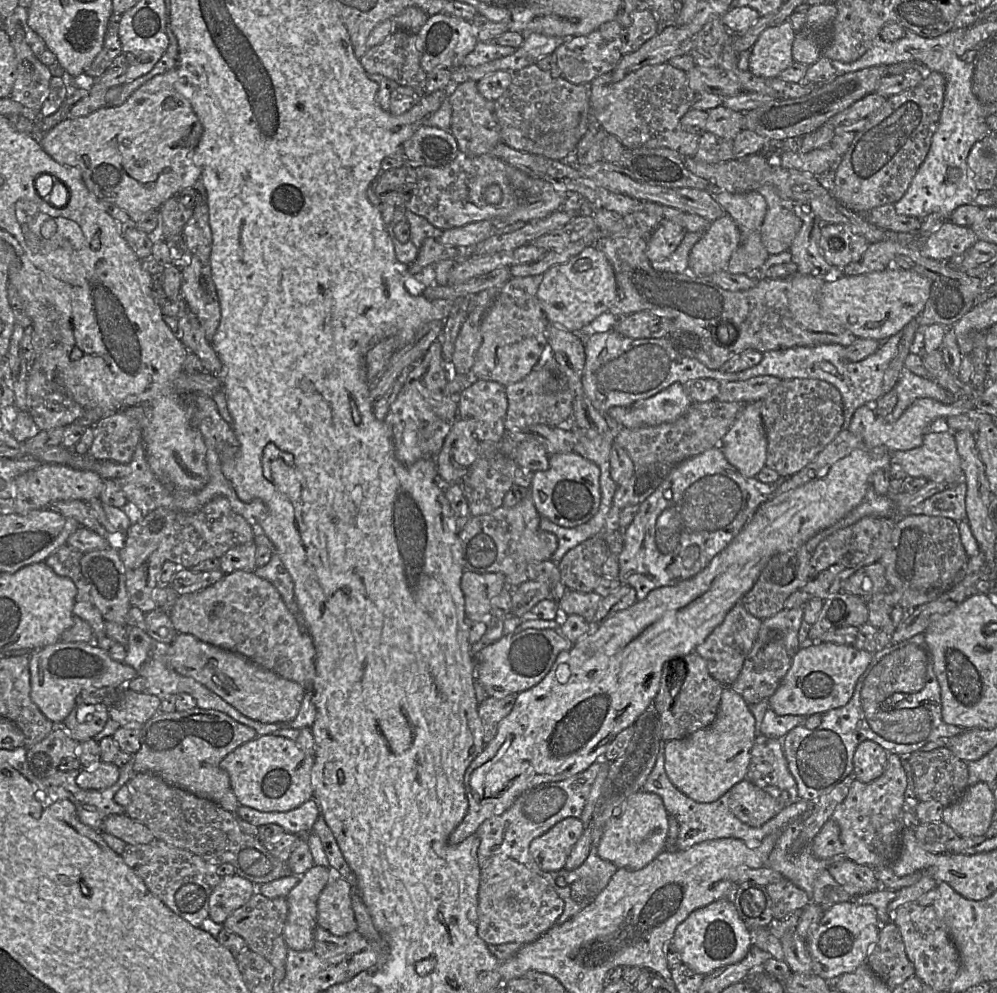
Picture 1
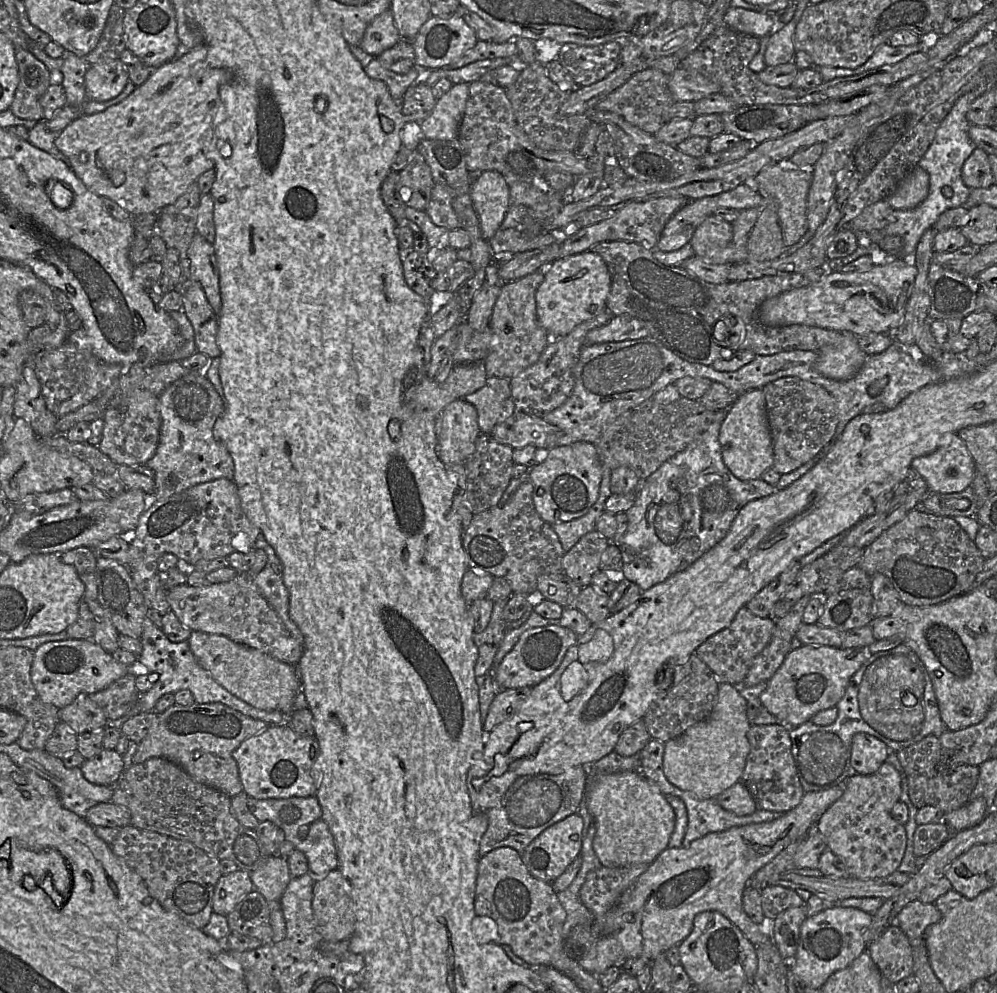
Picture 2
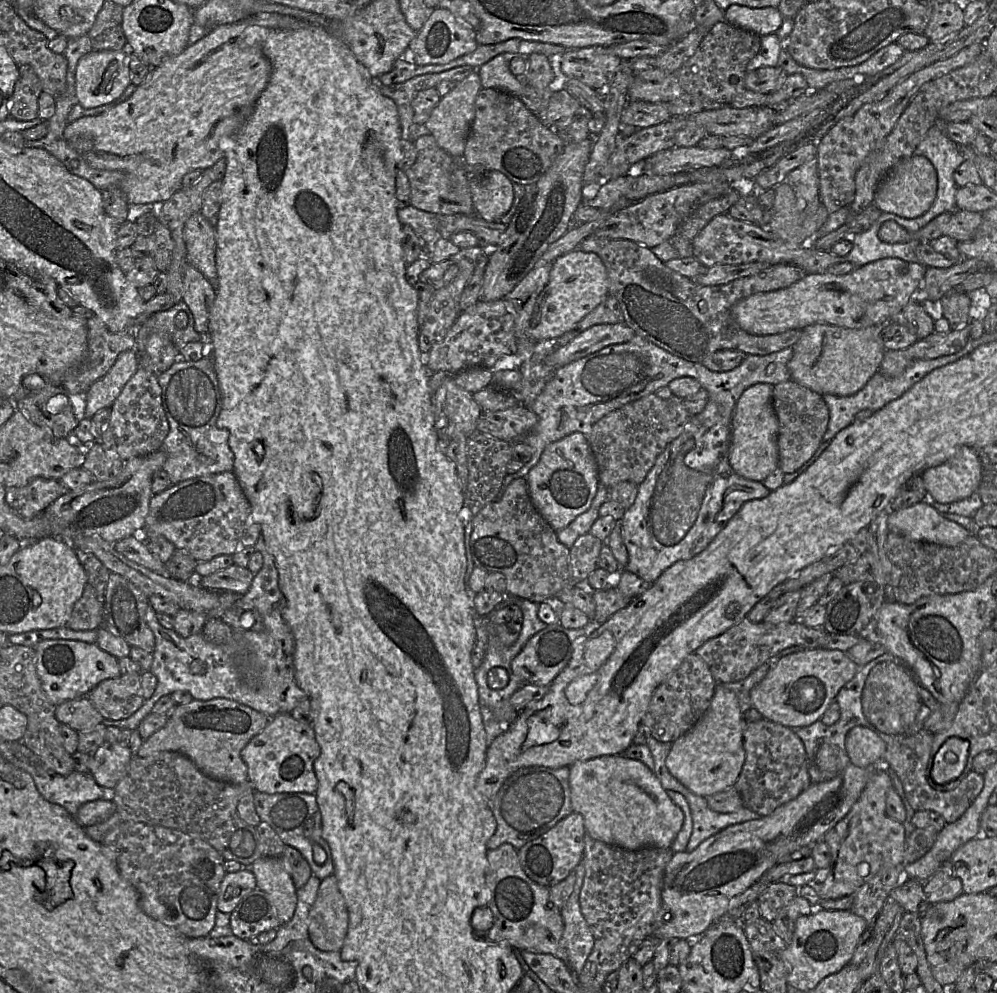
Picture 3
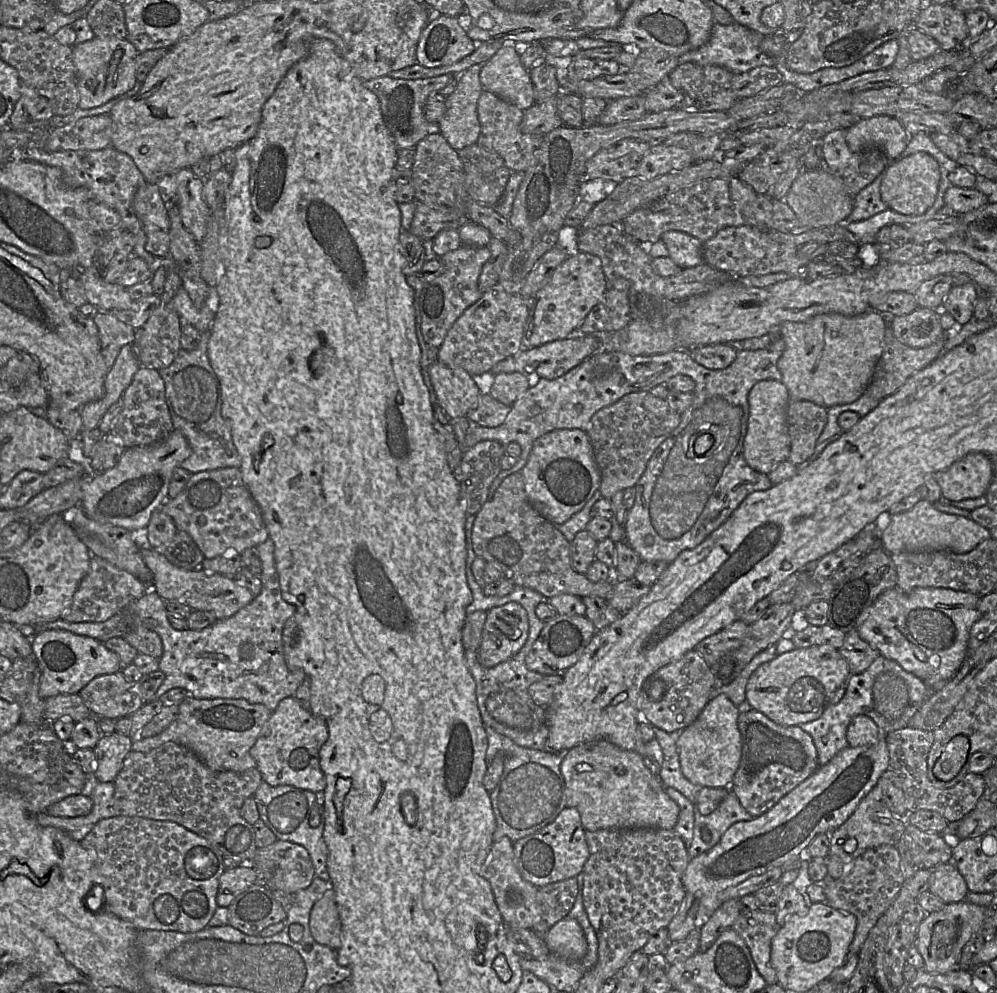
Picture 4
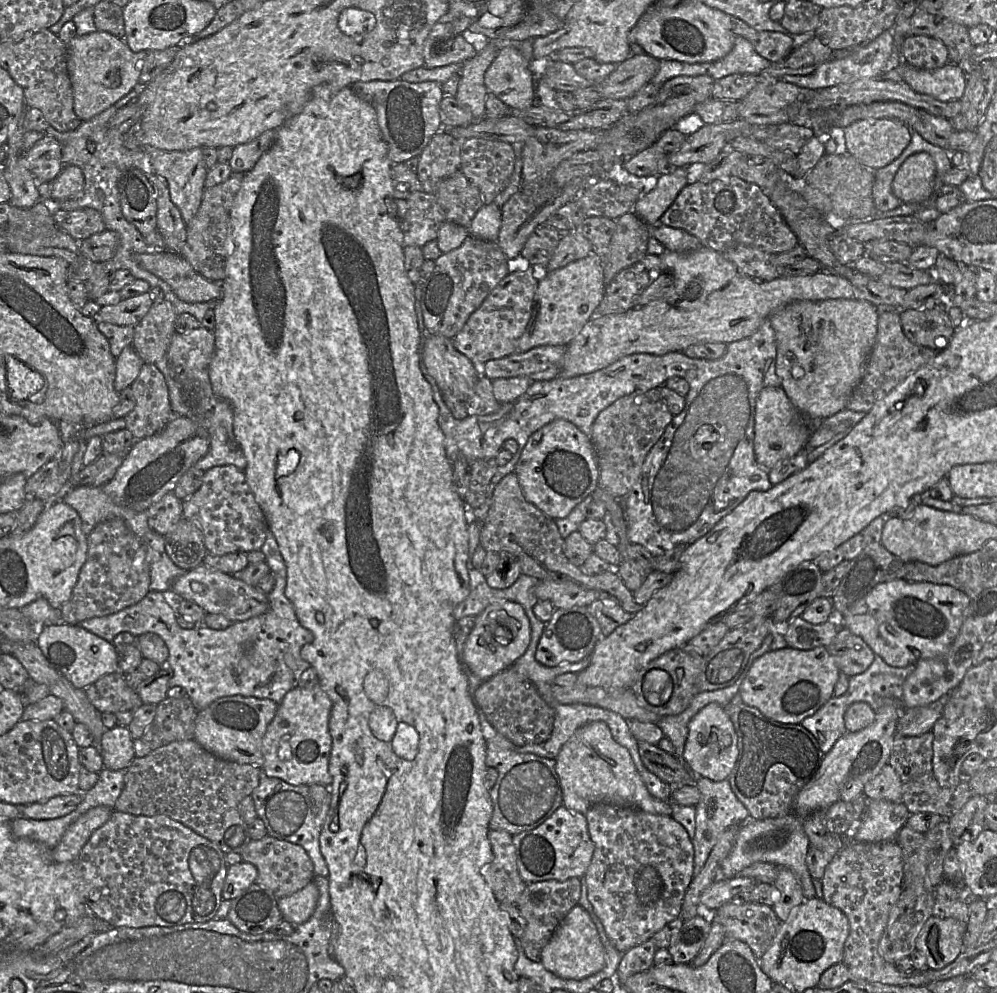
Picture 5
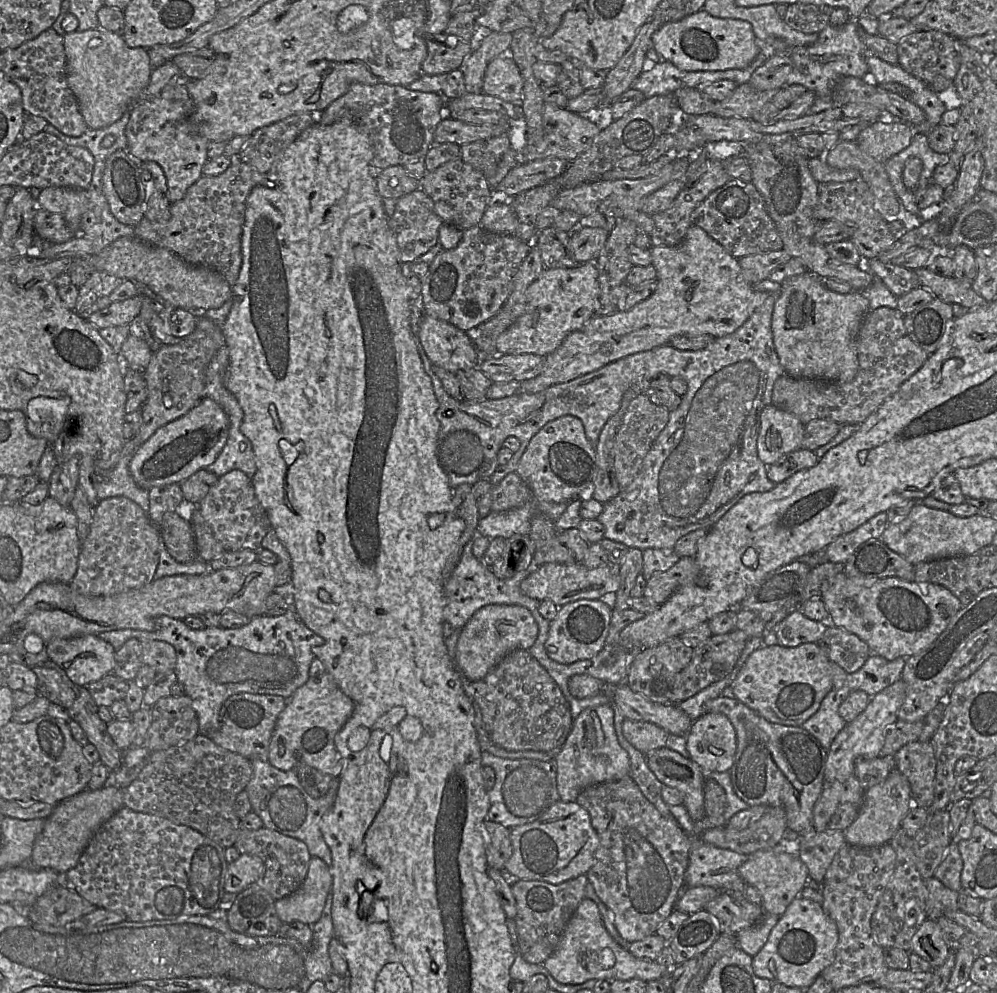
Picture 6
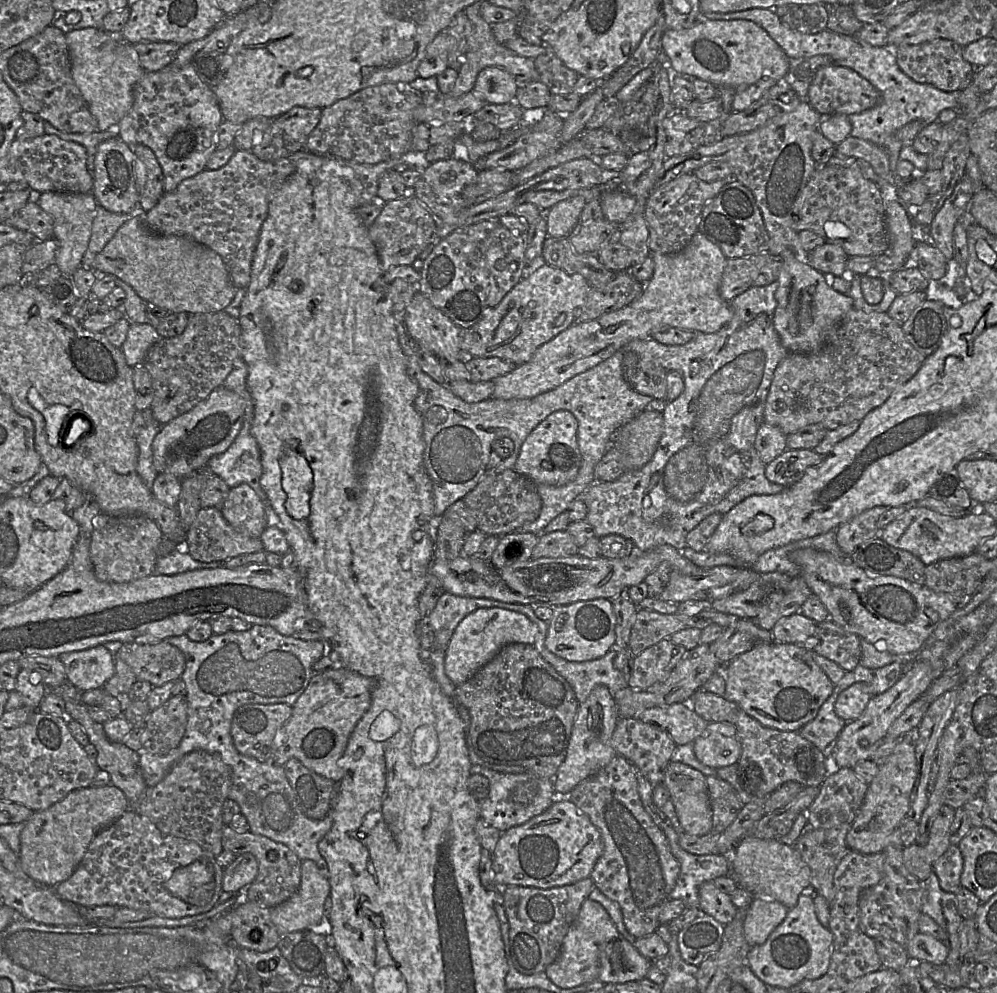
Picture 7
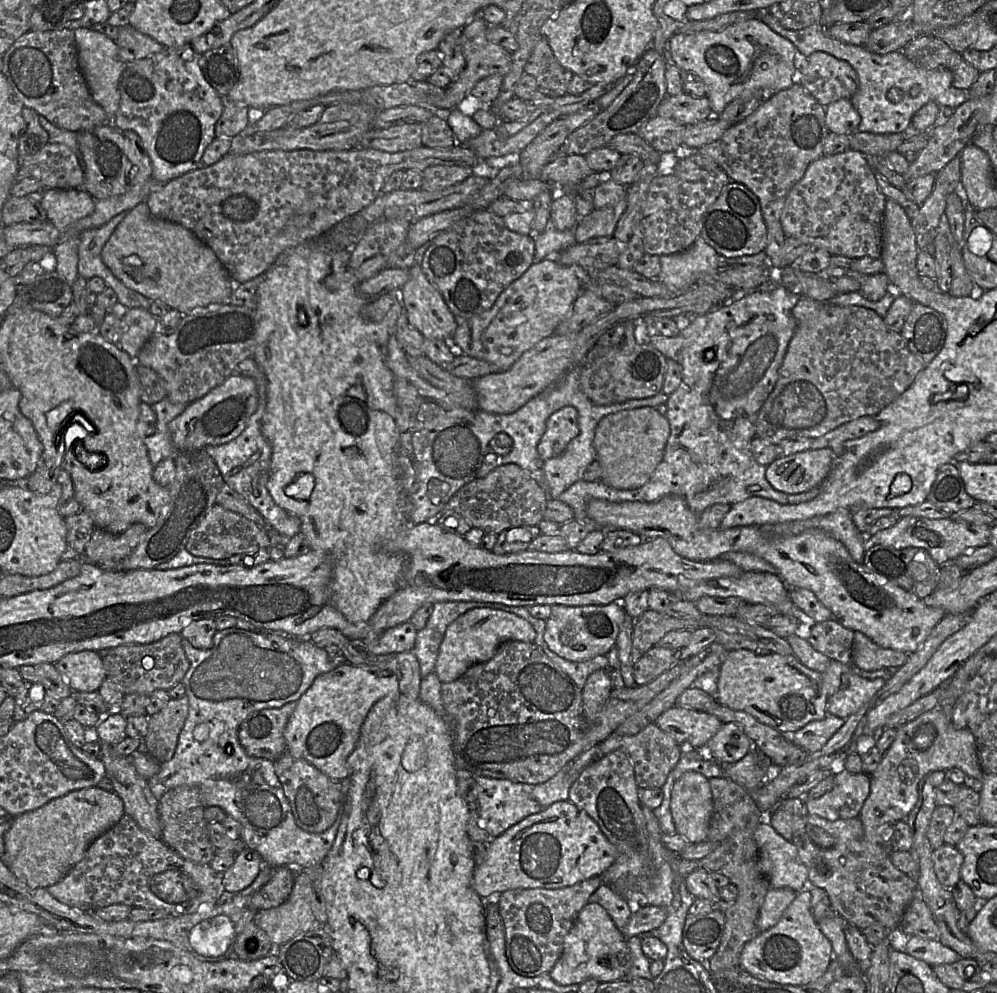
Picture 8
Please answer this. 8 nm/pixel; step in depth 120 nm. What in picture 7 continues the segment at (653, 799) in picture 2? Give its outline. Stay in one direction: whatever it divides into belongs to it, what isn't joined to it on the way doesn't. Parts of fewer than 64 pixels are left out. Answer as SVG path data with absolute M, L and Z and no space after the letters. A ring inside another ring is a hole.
M604 685L596 686L588 698L579 704L566 758L558 768L554 778L553 784L557 795L569 795L576 785L604 768L618 755L611 745L611 737L618 719L615 700Z

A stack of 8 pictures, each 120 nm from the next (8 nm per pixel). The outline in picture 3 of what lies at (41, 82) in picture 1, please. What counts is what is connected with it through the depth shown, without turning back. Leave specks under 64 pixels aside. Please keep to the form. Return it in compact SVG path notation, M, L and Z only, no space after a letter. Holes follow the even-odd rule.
M29 65L18 67L19 76L11 97L10 116L19 121L31 121L38 117L38 98L42 92L41 82Z

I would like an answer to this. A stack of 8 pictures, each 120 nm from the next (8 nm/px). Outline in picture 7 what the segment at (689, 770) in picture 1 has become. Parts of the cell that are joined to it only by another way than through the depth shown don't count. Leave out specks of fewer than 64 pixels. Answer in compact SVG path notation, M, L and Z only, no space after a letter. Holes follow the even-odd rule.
M729 722L708 723L701 736L692 743L696 758L705 766L719 769L736 764L741 756L741 742L735 726Z

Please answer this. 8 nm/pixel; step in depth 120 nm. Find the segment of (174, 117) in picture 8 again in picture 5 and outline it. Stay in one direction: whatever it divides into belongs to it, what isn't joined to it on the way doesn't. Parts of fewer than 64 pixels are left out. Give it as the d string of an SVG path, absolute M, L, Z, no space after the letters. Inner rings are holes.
M146 146L144 150L149 156L149 164L153 172L166 179L171 200L180 210L184 222L186 224L190 223L200 207L205 189L208 169L203 159L203 149L193 148L186 151L168 151Z

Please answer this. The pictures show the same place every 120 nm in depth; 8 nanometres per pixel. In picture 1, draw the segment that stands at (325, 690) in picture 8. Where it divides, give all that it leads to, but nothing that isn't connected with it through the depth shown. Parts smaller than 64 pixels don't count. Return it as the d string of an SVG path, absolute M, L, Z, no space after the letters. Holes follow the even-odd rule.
M267 734L257 736L229 753L220 763L230 777L240 805L262 812L286 812L313 797L311 770L314 757L305 754L296 741Z

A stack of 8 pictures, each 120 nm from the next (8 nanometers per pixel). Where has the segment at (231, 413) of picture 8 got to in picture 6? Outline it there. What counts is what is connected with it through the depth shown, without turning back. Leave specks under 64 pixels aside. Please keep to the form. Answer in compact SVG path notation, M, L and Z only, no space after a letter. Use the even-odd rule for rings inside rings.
M205 397L182 417L160 427L132 456L129 471L136 484L150 491L153 487L181 484L217 458L227 441L229 418L214 400Z

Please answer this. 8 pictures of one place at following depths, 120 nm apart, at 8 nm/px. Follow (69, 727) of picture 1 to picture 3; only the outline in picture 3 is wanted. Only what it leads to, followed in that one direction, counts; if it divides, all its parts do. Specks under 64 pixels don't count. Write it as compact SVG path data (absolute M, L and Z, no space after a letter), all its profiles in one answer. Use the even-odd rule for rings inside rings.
M87 696L67 700L57 705L55 715L60 723L78 732L92 730L104 720Z

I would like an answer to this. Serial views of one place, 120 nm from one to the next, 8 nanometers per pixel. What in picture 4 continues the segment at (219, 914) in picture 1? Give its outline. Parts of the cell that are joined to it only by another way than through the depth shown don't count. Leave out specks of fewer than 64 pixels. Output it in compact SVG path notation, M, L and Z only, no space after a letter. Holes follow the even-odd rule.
M252 864L226 869L220 878L217 905L229 907L239 894L257 882L259 882L259 873Z

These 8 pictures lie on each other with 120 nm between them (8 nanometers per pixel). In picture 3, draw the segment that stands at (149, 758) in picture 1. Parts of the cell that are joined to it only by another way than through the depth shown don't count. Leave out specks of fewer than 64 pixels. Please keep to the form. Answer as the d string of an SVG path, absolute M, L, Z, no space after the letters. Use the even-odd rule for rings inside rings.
M228 698L210 700L193 699L187 704L176 705L169 713L164 727L143 741L137 756L147 757L162 751L176 751L189 757L206 775L231 784L241 784L248 780L248 768L241 757L242 749L268 724L270 717L253 708Z

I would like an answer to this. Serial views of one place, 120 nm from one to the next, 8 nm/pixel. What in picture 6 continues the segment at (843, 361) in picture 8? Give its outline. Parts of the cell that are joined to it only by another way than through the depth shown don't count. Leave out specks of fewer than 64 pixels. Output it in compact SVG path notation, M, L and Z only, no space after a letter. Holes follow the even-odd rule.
M879 307L870 310L857 334L859 369L852 381L837 383L819 379L796 379L783 374L774 383L771 405L793 414L805 426L816 419L831 420L840 425L861 424L930 355L909 338L903 321L904 315L896 308Z

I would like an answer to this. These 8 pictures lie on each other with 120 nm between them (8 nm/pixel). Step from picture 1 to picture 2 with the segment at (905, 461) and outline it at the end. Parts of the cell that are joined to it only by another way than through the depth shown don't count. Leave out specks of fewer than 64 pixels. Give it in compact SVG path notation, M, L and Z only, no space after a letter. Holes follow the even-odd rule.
M947 433L941 439L941 445L932 453L912 460L911 468L922 477L931 493L959 493L972 485L976 475L975 462L965 442L957 433Z

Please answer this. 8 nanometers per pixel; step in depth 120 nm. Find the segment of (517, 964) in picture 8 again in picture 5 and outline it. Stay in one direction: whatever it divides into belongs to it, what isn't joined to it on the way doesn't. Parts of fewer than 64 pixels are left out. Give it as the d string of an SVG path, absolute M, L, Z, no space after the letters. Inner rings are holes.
M570 878L565 881L540 881L526 885L518 900L517 907L526 920L526 928L520 938L520 944L529 960L541 962L543 948L547 945L565 916L578 905L580 896L580 878Z

